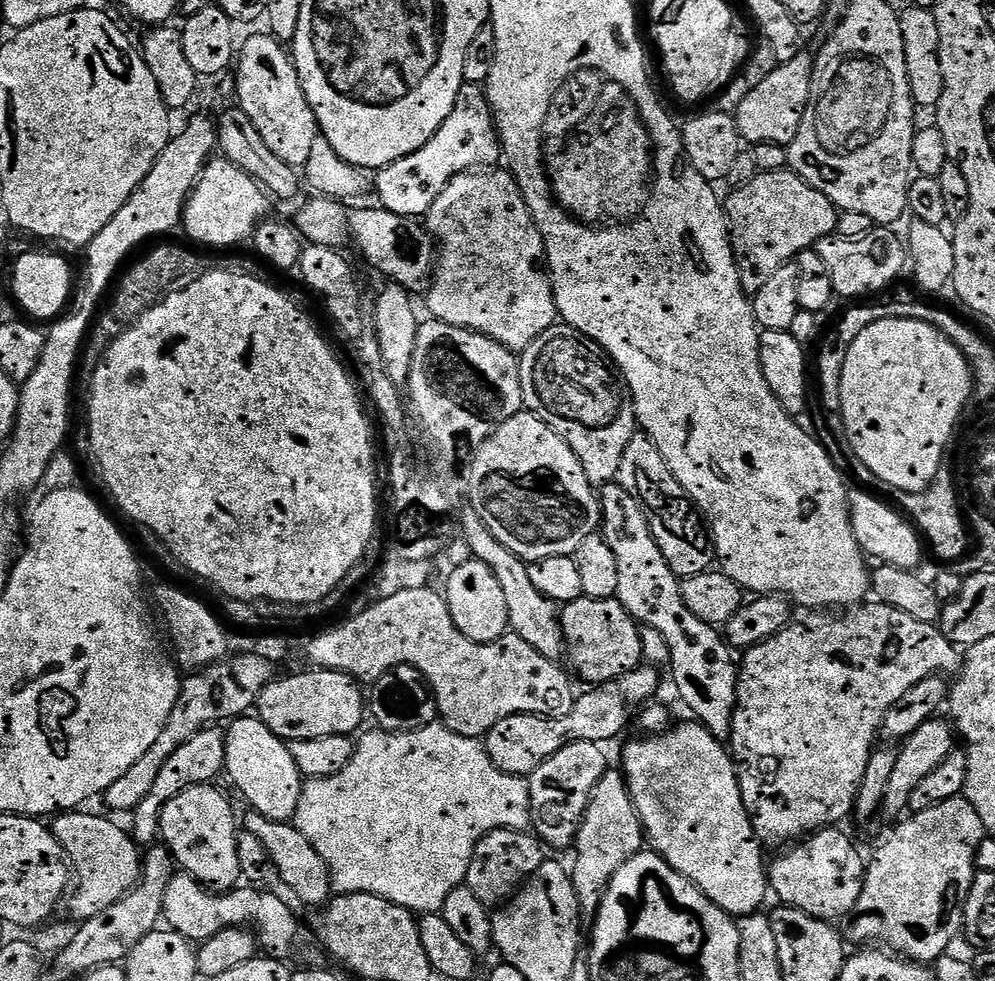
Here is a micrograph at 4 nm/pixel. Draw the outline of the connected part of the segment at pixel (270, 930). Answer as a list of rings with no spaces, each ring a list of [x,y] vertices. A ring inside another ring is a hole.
[[[180,870],[170,878],[170,886],[166,888],[162,920],[171,931],[186,937],[190,942],[209,940],[227,928],[254,926],[259,947],[263,951],[265,948],[269,957],[288,962],[295,952],[303,950],[308,936],[300,929],[300,920],[292,913],[291,906],[282,897],[268,891],[272,890],[237,886],[221,894],[204,887],[193,876]]]

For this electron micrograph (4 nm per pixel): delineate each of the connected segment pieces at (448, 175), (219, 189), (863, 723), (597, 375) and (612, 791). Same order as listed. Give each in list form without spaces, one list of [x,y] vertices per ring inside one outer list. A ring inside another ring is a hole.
[[[464,83],[458,90],[454,110],[450,110],[450,118],[438,126],[434,138],[430,138],[422,150],[414,150],[414,154],[398,158],[398,162],[376,172],[374,196],[380,199],[377,200],[379,207],[394,214],[424,218],[430,206],[434,206],[434,198],[446,190],[455,176],[499,165],[501,160],[500,138],[496,135],[487,91],[481,85]]]
[[[213,158],[202,170],[196,187],[184,205],[182,228],[183,231],[188,231],[190,239],[197,240],[200,244],[209,244],[212,248],[228,248],[231,244],[253,239],[256,225],[269,215],[268,203],[268,193],[254,178],[234,166],[234,162]]]
[[[872,603],[853,606],[839,614],[820,614],[817,615],[820,616],[817,620],[812,620],[809,624],[793,623],[783,628],[778,635],[771,636],[761,644],[747,649],[743,653],[744,661],[742,659],[739,661],[736,678],[736,710],[732,715],[730,752],[737,763],[736,777],[740,779],[742,802],[746,806],[757,836],[769,849],[770,847],[783,849],[793,842],[803,841],[813,832],[839,825],[841,823],[839,820],[844,820],[847,816],[851,817],[856,807],[856,795],[862,786],[862,778],[866,774],[866,766],[877,747],[876,736],[878,740],[878,733],[883,729],[886,714],[894,706],[894,702],[898,702],[898,698],[902,698],[910,689],[918,686],[918,682],[937,674],[949,674],[948,672],[952,671],[955,673],[961,667],[961,653],[957,646],[940,632],[937,625],[918,622],[918,618],[910,618],[910,614],[889,604]]]
[[[557,322],[529,348],[524,349],[519,362],[524,408],[542,418],[546,426],[554,429],[567,442],[570,450],[574,450],[578,462],[582,462],[582,470],[586,470],[586,478],[592,485],[613,483],[622,466],[622,454],[626,454],[630,438],[637,435],[638,421],[628,383],[605,348],[584,332],[574,330],[569,324]]]
[[[615,770],[605,772],[594,790],[592,801],[588,803],[588,810],[574,845],[576,865],[571,865],[570,868],[580,910],[585,917],[595,917],[604,891],[608,889],[616,871],[627,860],[639,854],[645,844],[644,828],[640,824],[640,816],[636,813],[624,776]]]

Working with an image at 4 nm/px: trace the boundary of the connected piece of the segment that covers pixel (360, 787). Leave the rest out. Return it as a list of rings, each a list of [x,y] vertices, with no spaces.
[[[433,722],[413,732],[373,732],[365,731],[356,740],[354,758],[340,772],[328,777],[309,779],[302,790],[302,798],[298,798],[298,810],[294,823],[298,831],[310,841],[310,846],[322,854],[322,862],[332,872],[332,886],[339,895],[374,894],[378,898],[386,898],[413,914],[436,914],[443,909],[446,898],[455,888],[461,887],[468,879],[470,862],[474,858],[474,850],[478,842],[486,834],[499,828],[509,828],[519,832],[527,832],[532,828],[532,807],[530,806],[530,790],[528,780],[523,776],[506,774],[490,762],[490,754],[484,749],[480,740],[471,740],[454,730],[450,730],[443,722]]]

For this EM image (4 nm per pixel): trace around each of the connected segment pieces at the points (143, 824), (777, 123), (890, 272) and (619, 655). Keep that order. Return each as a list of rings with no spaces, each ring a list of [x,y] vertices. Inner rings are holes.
[[[223,727],[204,728],[198,734],[194,734],[194,738],[190,738],[190,742],[186,742],[186,746],[178,746],[178,750],[174,750],[174,754],[170,754],[166,766],[162,766],[162,770],[158,770],[158,778],[154,782],[150,794],[146,794],[146,798],[142,798],[142,802],[137,806],[135,812],[131,813],[130,835],[137,845],[152,846],[161,839],[160,819],[166,802],[178,798],[178,794],[182,794],[187,788],[193,788],[199,784],[212,784],[215,776],[219,772],[221,775],[225,771],[227,737],[228,733]]]
[[[802,50],[788,64],[776,68],[766,82],[761,82],[758,90],[750,90],[750,94],[742,98],[734,113],[741,141],[749,145],[770,142],[787,146],[792,143],[810,98],[813,63],[813,57],[807,56],[807,51]]]
[[[888,226],[873,227],[870,234],[866,234],[857,240],[847,240],[845,236],[833,234],[822,238],[816,243],[815,250],[826,262],[826,270],[830,270],[830,282],[834,282],[834,290],[837,297],[843,296],[868,296],[871,292],[880,292],[883,288],[888,288],[900,276],[900,271],[905,271],[909,263],[910,256],[906,251],[906,244],[903,239],[895,236],[893,229]]]
[[[583,595],[563,605],[560,621],[564,627],[567,659],[572,659],[585,685],[605,684],[608,680],[616,680],[622,674],[641,667],[644,655],[640,628],[619,600],[599,600]]]

